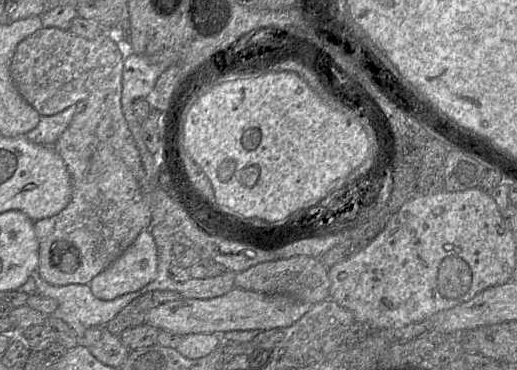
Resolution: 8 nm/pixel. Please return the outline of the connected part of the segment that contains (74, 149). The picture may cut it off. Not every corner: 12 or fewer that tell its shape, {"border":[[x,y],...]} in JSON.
{"border":[[68,126],[69,203],[34,221],[37,271],[89,284],[152,227],[112,147]]}

